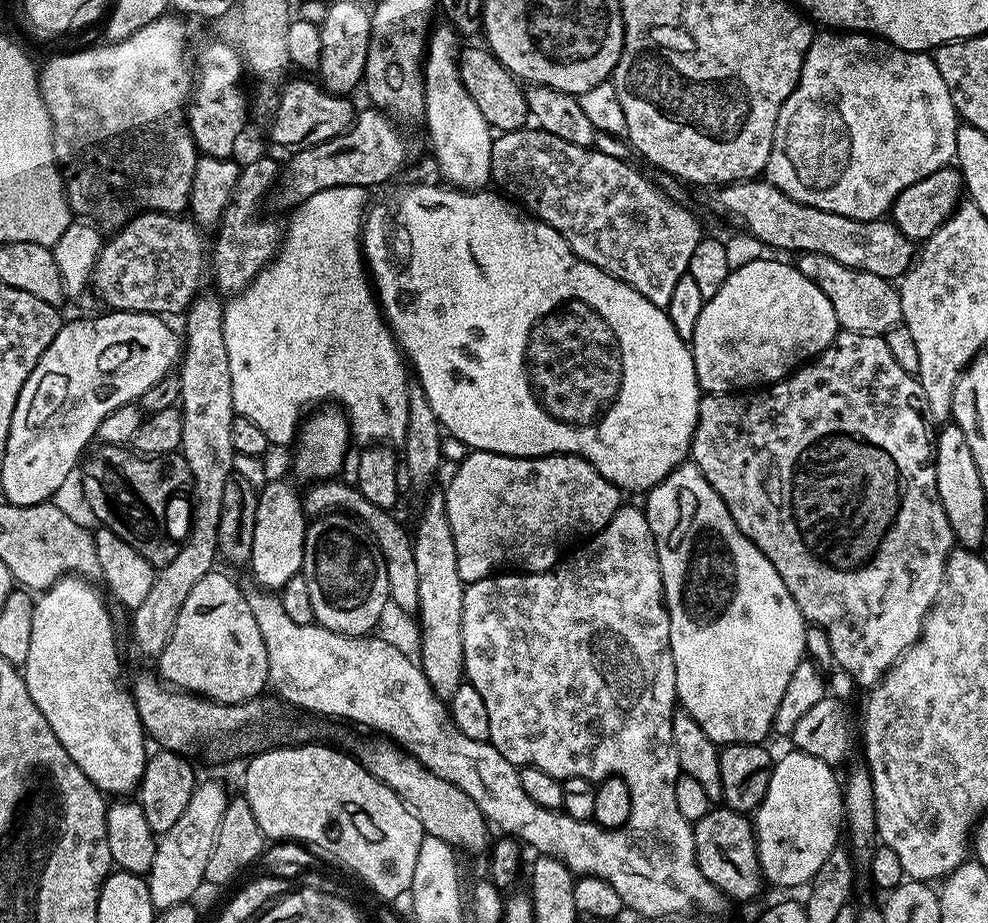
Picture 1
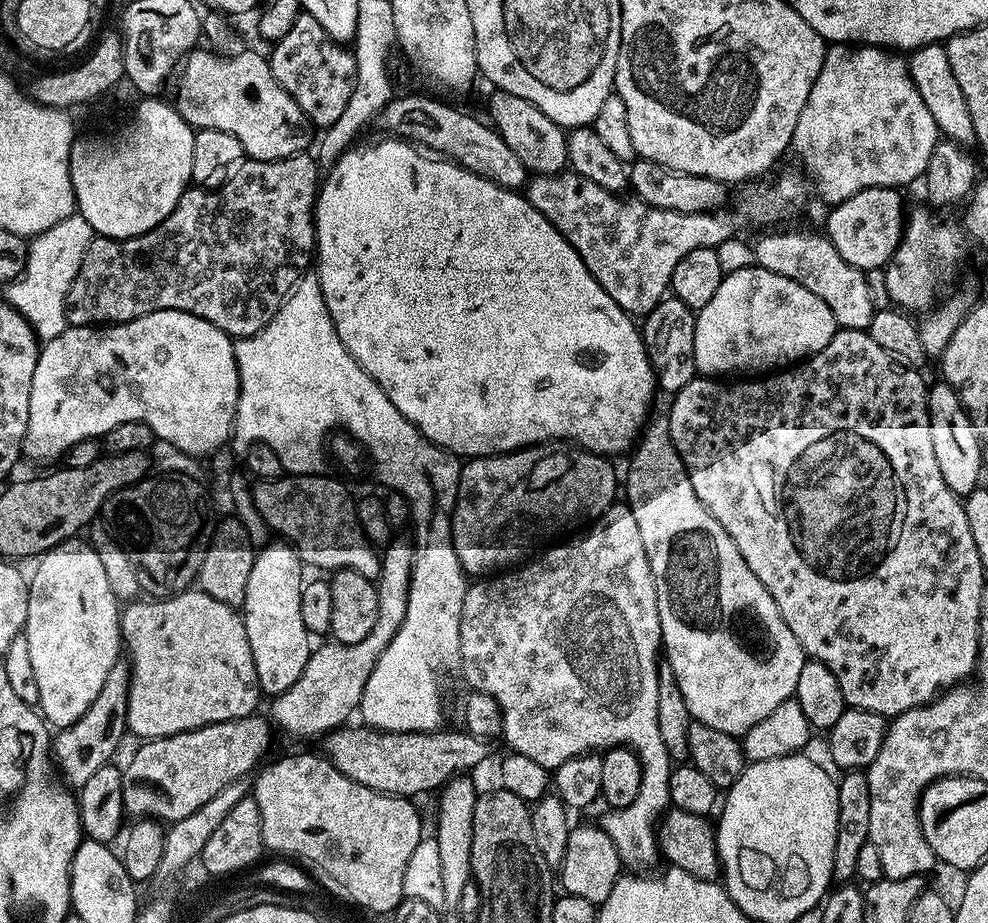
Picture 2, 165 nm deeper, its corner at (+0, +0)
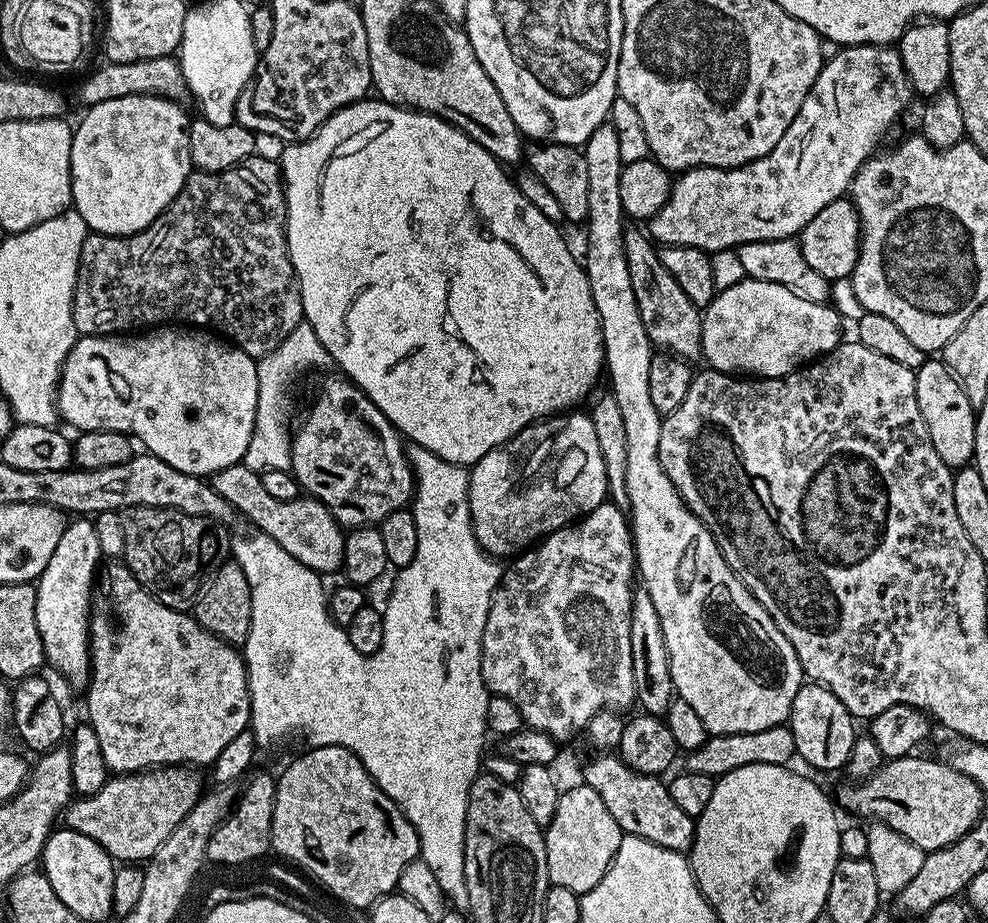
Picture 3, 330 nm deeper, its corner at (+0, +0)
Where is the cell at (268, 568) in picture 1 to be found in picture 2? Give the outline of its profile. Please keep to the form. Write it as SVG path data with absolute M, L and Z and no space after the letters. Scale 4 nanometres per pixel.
M287 542L272 543L265 543L257 551L242 605L246 638L250 638L250 650L254 654L254 670L258 670L260 691L268 698L281 696L298 682L314 647L313 637L302 622L300 555Z

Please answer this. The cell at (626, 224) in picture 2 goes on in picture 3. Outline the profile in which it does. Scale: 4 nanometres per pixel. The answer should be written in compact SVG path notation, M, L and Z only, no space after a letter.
M853 44L841 47L836 55L825 59L823 70L818 74L818 78L814 78L814 86L810 86L810 94L806 94L806 102L802 102L802 110L798 110L794 122L790 122L790 130L786 130L786 134L782 134L778 146L774 146L774 150L770 150L770 154L766 154L749 164L743 164L741 168L689 168L687 172L679 173L675 177L672 193L666 206L662 206L662 210L658 210L654 219L647 221L647 235L660 246L665 244L694 246L709 254L727 248L737 249L741 244L749 244L750 242L799 237L800 231L806 226L806 222L810 222L810 218L816 217L821 210L826 210L826 206L830 206L830 202L841 199L851 189L852 179L856 177L860 167L868 161L869 156L877 151L876 143L887 134L888 127L907 110L911 100L914 100L912 83L904 69L899 47L879 44Z

